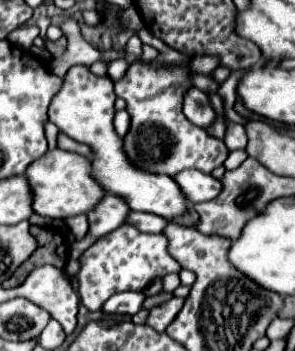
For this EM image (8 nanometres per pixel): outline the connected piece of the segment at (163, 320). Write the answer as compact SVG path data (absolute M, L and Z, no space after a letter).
M172 297L170 301L166 301L166 303L150 309L150 315L146 319L146 325L150 325L152 329L156 329L156 331L162 333L174 321L174 317L178 315L178 311L182 309L182 303L184 303L184 299Z

